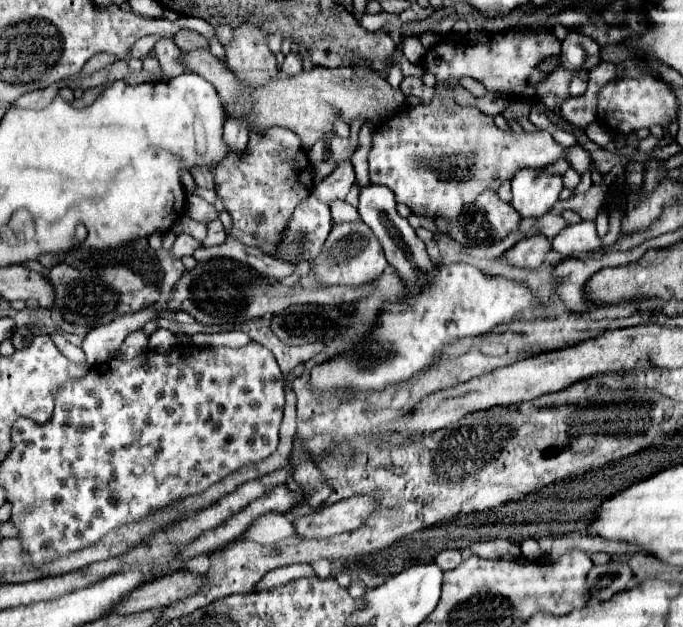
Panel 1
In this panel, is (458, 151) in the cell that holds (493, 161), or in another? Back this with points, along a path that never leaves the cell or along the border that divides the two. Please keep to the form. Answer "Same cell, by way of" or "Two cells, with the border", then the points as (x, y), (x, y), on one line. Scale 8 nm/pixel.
Same cell, by way of (480, 146)

